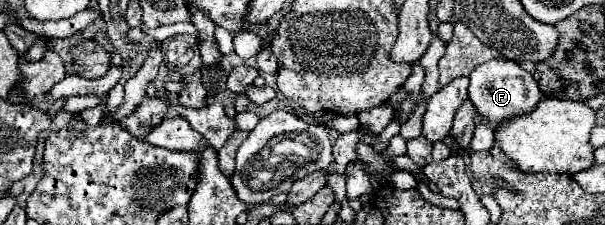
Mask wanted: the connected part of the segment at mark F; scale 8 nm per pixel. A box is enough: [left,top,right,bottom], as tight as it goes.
[469,58,543,126]

